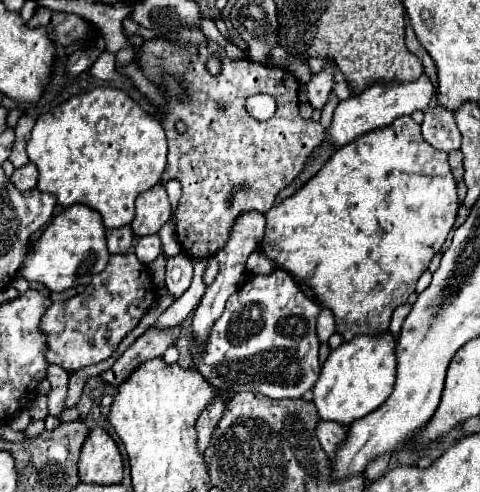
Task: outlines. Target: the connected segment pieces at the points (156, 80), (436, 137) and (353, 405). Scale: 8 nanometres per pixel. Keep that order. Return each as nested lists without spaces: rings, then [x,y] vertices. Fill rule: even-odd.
[[[144,40],[140,52],[138,52],[138,66],[144,72],[144,76],[162,90],[166,104],[152,104],[156,108],[156,114],[162,116],[162,126],[168,138],[168,166],[164,168],[164,174],[160,178],[160,184],[166,184],[168,180],[178,180],[182,186],[182,196],[178,200],[178,208],[174,214],[174,232],[178,236],[182,254],[190,260],[194,258],[212,258],[230,236],[230,230],[238,216],[244,212],[266,212],[274,204],[276,194],[292,184],[292,180],[304,170],[304,164],[312,150],[322,144],[324,140],[324,128],[318,122],[304,120],[298,112],[298,80],[292,72],[258,64],[248,58],[230,58],[226,54],[226,48],[220,46],[214,40],[206,40],[204,44],[180,44],[174,40]],[[210,54],[220,54],[222,58],[222,74],[210,76],[206,70],[206,60]],[[164,76],[172,76],[182,86],[182,96],[176,98],[164,88]],[[258,92],[266,92],[274,96],[276,100],[276,114],[266,120],[254,120],[246,112],[246,98]],[[182,120],[188,130],[186,134],[178,134],[174,130],[174,124]],[[232,188],[240,188],[238,194],[232,200],[232,206],[226,204],[226,198],[230,196]]]
[[[430,106],[424,112],[422,136],[430,146],[444,150],[448,154],[460,150],[460,132],[454,114],[442,106]]]
[[[390,332],[382,334],[382,338],[366,338],[358,336],[354,342],[346,342],[338,346],[322,366],[322,372],[312,388],[312,402],[318,410],[320,420],[330,420],[338,424],[352,424],[358,418],[364,418],[372,410],[376,410],[388,396],[394,386],[394,338]]]

